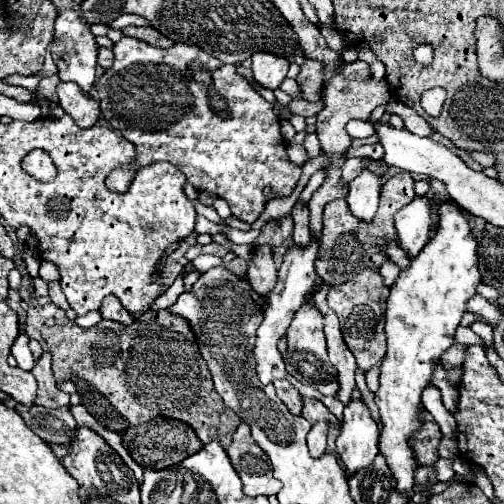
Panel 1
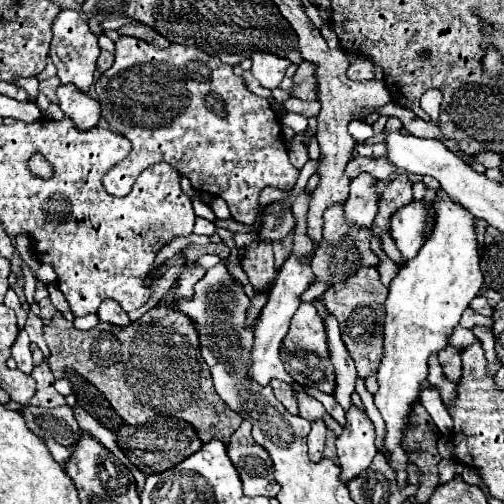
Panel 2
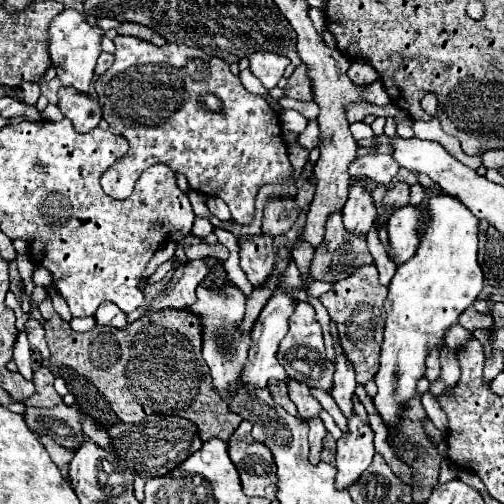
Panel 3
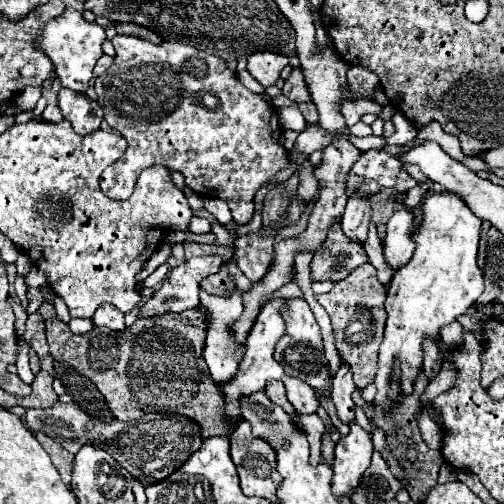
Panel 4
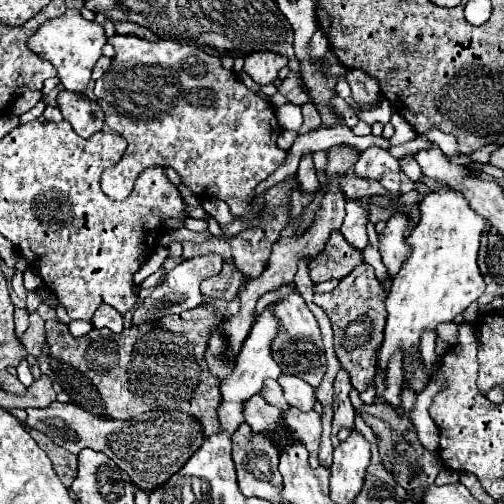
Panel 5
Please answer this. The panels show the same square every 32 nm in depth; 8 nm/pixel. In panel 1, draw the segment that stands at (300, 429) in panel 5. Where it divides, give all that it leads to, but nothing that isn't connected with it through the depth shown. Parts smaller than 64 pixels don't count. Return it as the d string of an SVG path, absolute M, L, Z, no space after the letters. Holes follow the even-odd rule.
M320 422L314 424L307 436L309 453L313 458L319 458L326 450L328 436L328 424Z

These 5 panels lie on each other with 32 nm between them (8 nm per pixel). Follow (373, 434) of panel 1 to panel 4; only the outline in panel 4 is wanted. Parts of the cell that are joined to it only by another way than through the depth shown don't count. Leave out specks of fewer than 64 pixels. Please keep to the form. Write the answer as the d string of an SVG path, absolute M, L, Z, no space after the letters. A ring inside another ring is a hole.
M352 422L350 434L336 444L334 452L332 494L336 498L352 496L356 484L360 484L360 476L370 466L370 458L372 458L372 440L356 422Z

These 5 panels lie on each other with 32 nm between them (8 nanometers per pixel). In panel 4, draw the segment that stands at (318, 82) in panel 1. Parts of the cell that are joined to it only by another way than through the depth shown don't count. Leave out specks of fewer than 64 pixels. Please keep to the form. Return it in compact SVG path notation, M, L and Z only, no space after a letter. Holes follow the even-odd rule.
M302 68L292 70L292 74L286 78L286 82L282 86L282 94L298 104L310 100L310 94L308 94L308 88L306 88L306 82L302 76Z

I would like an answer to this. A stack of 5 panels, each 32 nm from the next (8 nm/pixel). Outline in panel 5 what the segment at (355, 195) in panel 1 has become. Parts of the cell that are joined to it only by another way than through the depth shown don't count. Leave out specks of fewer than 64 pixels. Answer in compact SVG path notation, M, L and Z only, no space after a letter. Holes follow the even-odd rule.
M348 200L346 204L346 218L340 228L348 244L352 244L356 250L364 250L368 244L366 236L366 222L368 222L368 212L358 200Z

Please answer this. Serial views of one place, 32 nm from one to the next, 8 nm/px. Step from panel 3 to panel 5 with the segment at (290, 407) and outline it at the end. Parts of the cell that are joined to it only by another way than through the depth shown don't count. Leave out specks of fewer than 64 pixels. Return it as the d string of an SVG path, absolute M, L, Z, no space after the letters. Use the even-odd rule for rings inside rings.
M266 380L264 382L264 388L258 392L268 404L272 404L272 406L276 406L276 408L280 408L280 410L286 410L288 408L288 402L284 400L284 396L282 396L282 388L278 386L278 382L276 380Z

